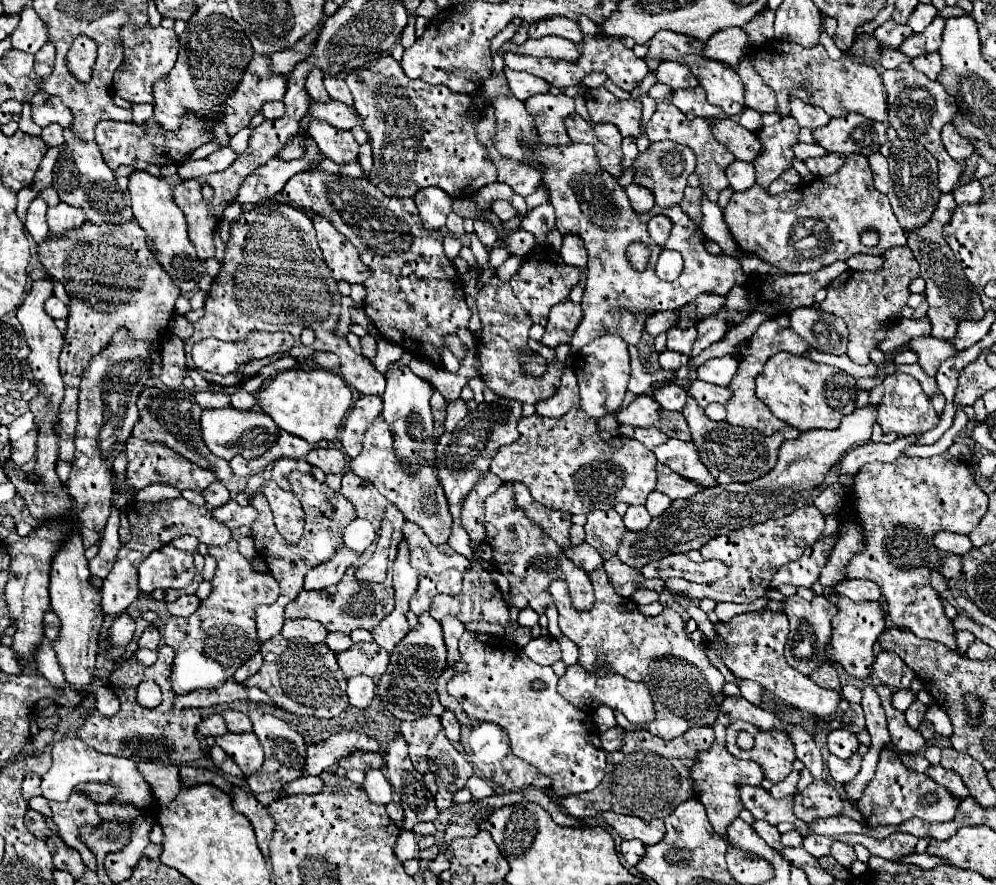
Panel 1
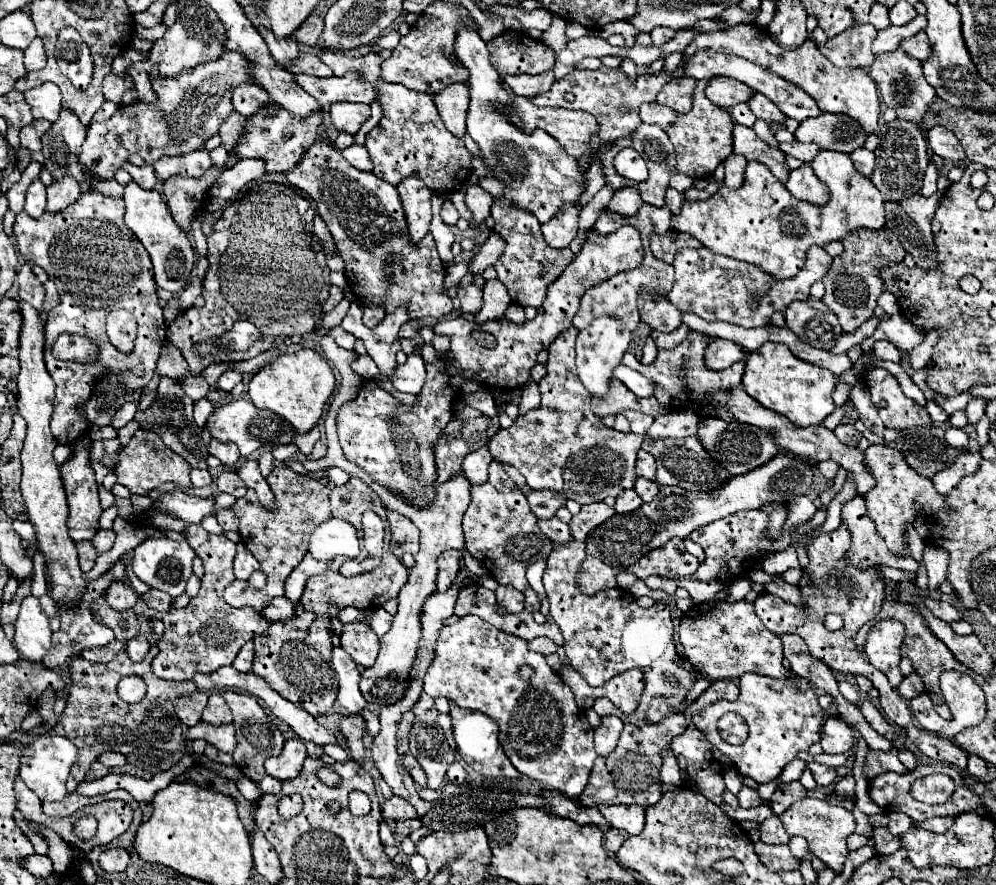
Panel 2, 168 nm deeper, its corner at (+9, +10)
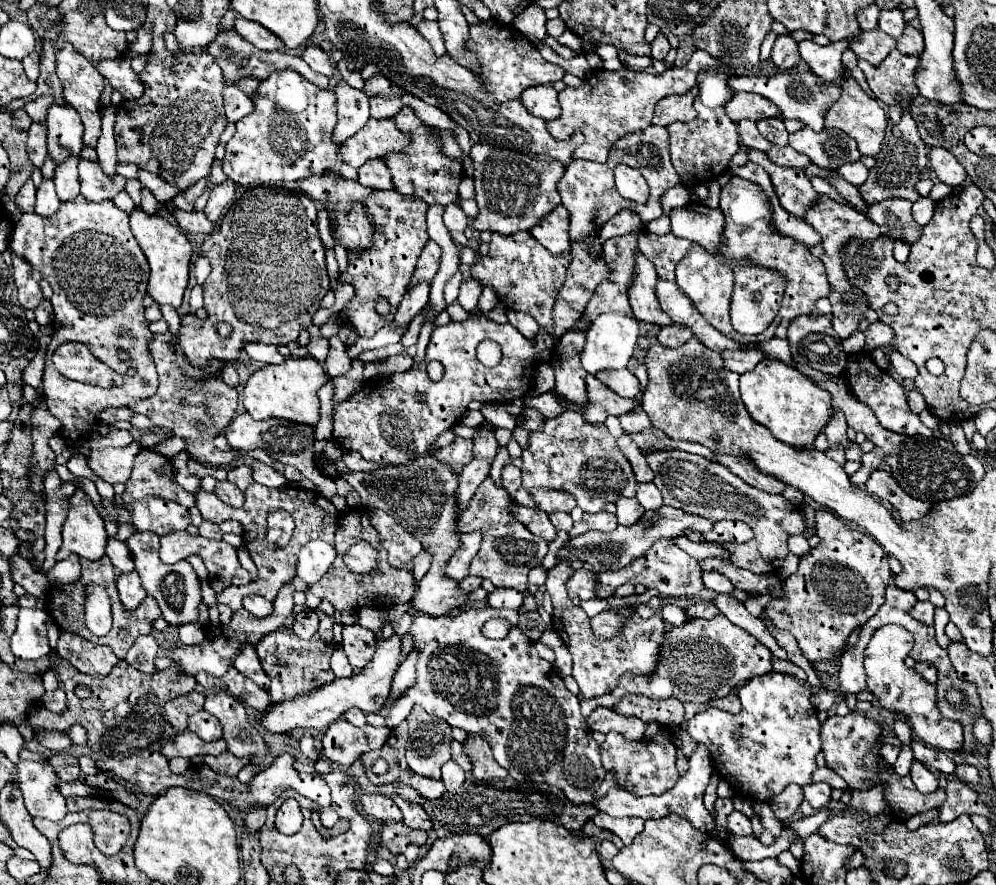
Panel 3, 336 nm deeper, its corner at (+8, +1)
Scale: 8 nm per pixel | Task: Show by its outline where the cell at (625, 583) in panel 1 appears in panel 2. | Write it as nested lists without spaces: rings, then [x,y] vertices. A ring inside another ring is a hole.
[[[587,556],[582,563],[582,575],[578,575],[578,583],[586,593],[596,593],[600,589],[616,587],[616,575],[624,567],[610,567],[594,556]]]

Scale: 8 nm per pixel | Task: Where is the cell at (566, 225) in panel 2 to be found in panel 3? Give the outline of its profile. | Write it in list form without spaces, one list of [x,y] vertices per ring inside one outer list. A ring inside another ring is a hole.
[[[559,204],[537,226],[533,226],[533,230],[529,230],[529,232],[551,254],[561,254],[561,252],[569,250],[567,230],[569,230],[569,214],[567,214],[565,206]]]

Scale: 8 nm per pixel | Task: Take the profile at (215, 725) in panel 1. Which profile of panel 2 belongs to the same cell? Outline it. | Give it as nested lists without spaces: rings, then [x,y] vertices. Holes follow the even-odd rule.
[[[196,691],[196,693],[180,697],[176,701],[176,713],[184,725],[192,727],[192,725],[200,723],[200,713],[204,711],[206,703],[208,703],[208,695],[202,691]]]

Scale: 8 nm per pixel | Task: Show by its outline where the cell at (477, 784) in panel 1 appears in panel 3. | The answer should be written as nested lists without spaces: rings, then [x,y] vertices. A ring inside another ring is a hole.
[[[449,760],[449,762],[445,762],[445,766],[441,766],[441,780],[443,780],[443,784],[447,786],[447,788],[457,788],[457,786],[461,786],[463,782],[465,782],[465,772],[461,770],[461,766],[457,764],[457,762],[453,762],[453,760]]]

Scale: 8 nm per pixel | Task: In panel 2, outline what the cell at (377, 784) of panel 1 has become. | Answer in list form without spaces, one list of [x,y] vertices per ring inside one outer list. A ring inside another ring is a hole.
[[[360,715],[354,717],[344,717],[340,721],[340,731],[348,741],[348,749],[350,749],[350,759],[356,763],[362,763],[366,759],[364,755],[364,745],[362,745],[362,733],[364,733],[364,719]]]

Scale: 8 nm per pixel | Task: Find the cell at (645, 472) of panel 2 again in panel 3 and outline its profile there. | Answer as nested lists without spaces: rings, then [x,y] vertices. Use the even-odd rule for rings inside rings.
[[[623,434],[617,444],[619,444],[619,450],[625,454],[625,458],[629,460],[631,468],[633,468],[633,474],[635,474],[635,480],[637,482],[653,482],[653,472],[645,460],[645,454],[633,444],[629,442],[631,438],[627,434]]]

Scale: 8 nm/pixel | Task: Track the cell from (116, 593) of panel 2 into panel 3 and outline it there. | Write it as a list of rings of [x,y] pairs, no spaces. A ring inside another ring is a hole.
[[[127,572],[127,574],[121,574],[117,578],[117,588],[119,588],[119,596],[121,596],[121,602],[127,610],[135,610],[143,598],[147,596],[139,578],[137,578],[137,572]]]

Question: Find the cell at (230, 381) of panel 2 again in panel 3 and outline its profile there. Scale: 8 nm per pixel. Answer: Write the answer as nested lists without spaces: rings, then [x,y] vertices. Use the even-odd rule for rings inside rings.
[[[227,362],[227,364],[225,364],[225,368],[221,370],[221,378],[223,378],[225,384],[229,384],[229,386],[233,386],[233,388],[239,384],[239,376],[237,376],[237,370],[235,370],[233,362]]]

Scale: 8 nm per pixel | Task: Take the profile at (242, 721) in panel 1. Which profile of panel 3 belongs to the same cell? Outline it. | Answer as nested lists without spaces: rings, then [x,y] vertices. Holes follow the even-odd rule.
[[[205,710],[193,714],[193,718],[189,718],[189,730],[195,732],[201,740],[205,742],[213,742],[221,738],[221,724],[217,724],[217,718],[209,716]]]

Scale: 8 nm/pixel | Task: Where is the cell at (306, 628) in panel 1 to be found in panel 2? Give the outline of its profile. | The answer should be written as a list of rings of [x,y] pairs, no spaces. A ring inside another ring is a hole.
[[[276,597],[268,607],[264,607],[262,617],[268,623],[276,623],[276,621],[292,619],[294,617],[294,611],[296,611],[296,605],[294,603],[290,603],[286,597]]]

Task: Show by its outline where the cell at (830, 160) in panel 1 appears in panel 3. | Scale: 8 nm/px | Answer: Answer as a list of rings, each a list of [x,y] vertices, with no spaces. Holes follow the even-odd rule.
[[[771,146],[767,150],[767,156],[771,162],[779,164],[779,166],[787,166],[787,168],[805,168],[809,166],[809,158],[797,150],[793,150],[791,146]]]

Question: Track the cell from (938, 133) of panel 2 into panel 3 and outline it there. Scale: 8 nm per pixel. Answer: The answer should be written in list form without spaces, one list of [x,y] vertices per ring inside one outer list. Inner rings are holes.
[[[931,148],[929,160],[931,160],[933,172],[937,174],[937,178],[939,178],[943,184],[955,188],[955,186],[959,186],[961,182],[965,182],[967,174],[965,174],[963,166],[955,160],[955,156],[953,156],[949,150],[945,150],[945,148]]]

